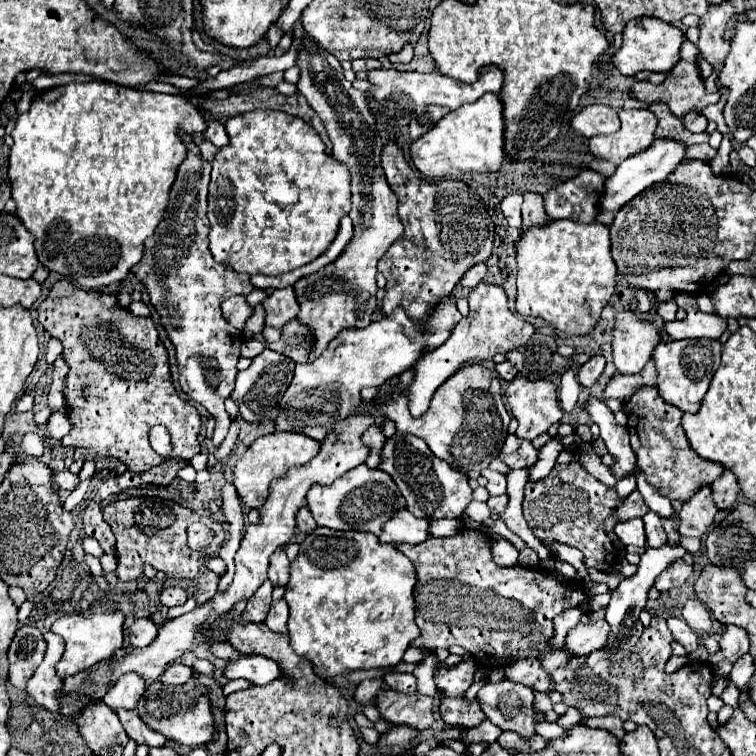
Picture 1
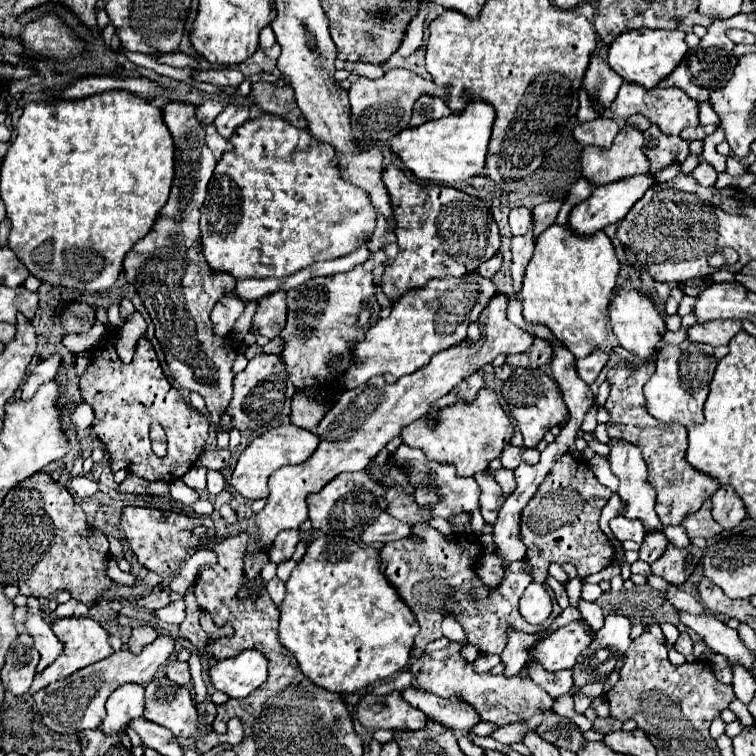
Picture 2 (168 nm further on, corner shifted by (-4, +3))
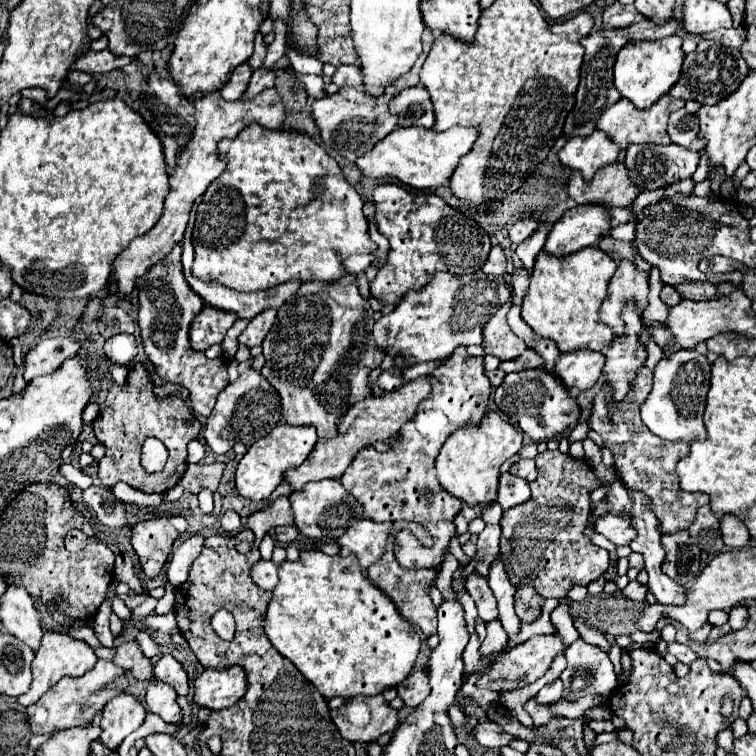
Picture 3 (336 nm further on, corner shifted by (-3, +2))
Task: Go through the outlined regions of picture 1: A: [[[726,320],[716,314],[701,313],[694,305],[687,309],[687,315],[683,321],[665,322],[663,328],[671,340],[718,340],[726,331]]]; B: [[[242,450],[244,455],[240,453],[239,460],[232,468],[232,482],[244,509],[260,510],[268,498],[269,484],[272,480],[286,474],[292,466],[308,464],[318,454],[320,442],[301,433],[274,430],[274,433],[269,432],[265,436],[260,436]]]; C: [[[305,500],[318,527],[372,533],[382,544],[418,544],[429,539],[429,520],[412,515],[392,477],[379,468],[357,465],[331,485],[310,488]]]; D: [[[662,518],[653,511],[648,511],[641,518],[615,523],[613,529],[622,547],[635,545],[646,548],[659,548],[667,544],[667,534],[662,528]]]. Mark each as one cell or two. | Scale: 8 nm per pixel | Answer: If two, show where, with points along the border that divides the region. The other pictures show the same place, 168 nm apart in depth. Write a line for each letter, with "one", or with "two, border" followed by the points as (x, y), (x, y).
A: one
B: one
C: two, border (405, 507), (400, 508), (381, 527), (379, 536)
D: two, border (641, 518), (644, 525), (646, 546)

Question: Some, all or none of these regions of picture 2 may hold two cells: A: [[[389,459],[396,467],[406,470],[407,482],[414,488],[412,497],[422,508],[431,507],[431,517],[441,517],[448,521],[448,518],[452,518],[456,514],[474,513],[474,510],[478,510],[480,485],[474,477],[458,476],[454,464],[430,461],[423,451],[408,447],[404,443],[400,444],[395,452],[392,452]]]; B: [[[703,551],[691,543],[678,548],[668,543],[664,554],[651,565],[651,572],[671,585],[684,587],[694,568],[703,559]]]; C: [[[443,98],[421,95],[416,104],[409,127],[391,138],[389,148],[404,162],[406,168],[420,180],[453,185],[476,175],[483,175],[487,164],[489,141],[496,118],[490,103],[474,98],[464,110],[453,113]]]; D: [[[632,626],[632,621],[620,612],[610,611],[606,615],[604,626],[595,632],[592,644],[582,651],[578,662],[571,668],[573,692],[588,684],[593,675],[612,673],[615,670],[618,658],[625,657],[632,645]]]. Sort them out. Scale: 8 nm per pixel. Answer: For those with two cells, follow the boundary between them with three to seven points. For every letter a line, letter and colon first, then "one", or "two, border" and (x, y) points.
A: one
B: one
C: two, border (452, 113), (431, 119), (415, 127), (409, 127)
D: one

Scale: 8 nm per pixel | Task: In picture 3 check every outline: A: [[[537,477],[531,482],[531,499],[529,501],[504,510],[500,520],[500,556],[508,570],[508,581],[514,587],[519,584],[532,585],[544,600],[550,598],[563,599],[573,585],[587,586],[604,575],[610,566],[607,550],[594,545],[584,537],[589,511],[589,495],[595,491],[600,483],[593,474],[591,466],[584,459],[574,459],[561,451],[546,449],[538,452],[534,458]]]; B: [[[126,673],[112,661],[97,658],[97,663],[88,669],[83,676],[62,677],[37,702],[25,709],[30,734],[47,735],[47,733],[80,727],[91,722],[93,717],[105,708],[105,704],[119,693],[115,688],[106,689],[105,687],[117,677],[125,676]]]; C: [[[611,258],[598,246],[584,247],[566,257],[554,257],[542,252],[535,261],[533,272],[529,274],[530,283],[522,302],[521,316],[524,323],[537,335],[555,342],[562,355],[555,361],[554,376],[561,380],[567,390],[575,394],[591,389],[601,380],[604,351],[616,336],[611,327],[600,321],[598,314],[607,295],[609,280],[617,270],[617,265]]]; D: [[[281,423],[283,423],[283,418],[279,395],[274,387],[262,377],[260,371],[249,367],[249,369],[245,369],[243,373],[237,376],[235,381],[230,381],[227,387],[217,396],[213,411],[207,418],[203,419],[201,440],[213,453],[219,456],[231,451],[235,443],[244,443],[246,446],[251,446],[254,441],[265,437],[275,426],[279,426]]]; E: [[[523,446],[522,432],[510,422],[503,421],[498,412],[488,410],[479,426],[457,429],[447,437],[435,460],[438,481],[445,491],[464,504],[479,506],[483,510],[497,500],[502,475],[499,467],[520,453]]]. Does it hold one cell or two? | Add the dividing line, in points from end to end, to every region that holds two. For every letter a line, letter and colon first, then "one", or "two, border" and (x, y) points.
A: one
B: one
C: two, border (603, 351), (578, 349), (562, 354)
D: one
E: one

